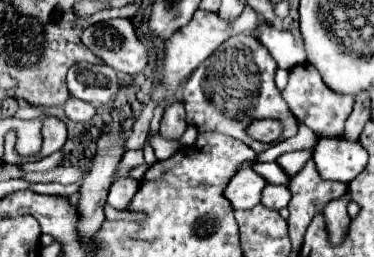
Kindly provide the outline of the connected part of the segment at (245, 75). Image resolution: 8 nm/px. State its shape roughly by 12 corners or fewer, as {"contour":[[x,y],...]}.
{"contour":[[252,34],[228,38],[188,78],[186,120],[200,132],[246,134],[296,118],[274,84],[276,62]]}

